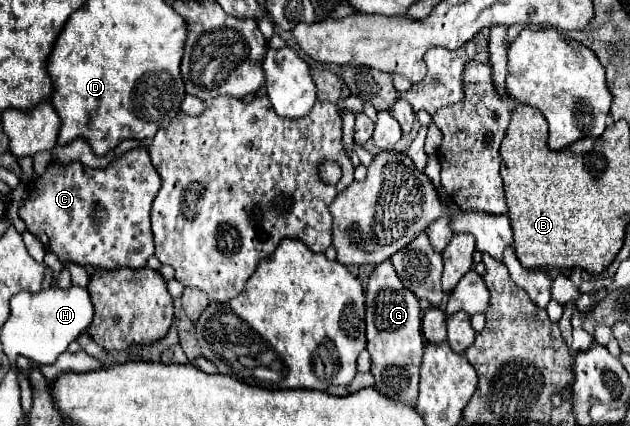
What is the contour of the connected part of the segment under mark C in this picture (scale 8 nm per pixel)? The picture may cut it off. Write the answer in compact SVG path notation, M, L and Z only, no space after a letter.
M137 147L127 151L123 157L115 159L105 169L91 169L83 163L61 165L53 161L47 171L31 185L29 199L23 203L19 217L25 221L27 231L31 231L47 251L55 253L61 263L79 263L83 267L117 269L145 267L147 259L153 255L153 233L149 223L151 203L161 187L161 177L151 165L147 147Z

